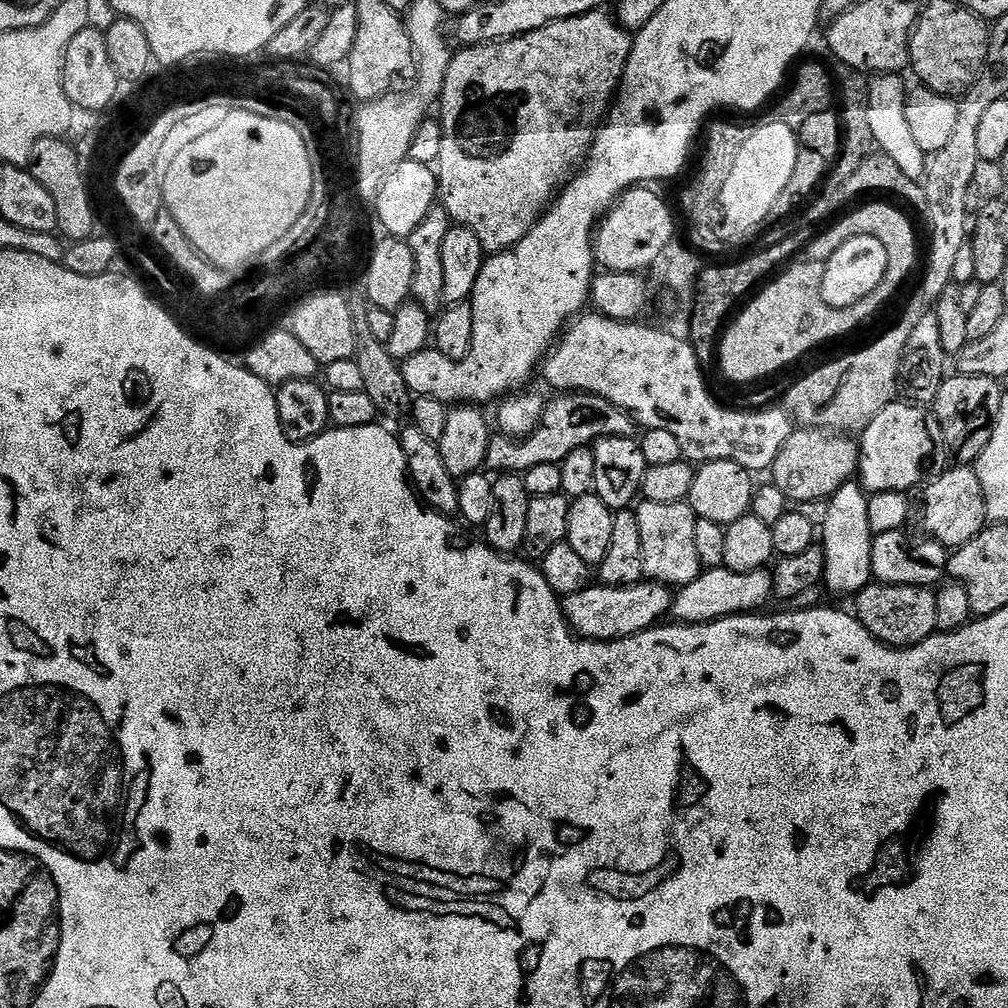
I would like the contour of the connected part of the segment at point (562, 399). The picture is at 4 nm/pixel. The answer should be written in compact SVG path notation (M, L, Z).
M591 392L560 394L557 400L544 410L544 423L524 440L511 440L503 434L493 435L488 447L487 467L496 474L527 474L535 468L559 466L574 450L595 445L606 436L632 438L637 435L638 425L627 412L616 408L609 400L593 396Z

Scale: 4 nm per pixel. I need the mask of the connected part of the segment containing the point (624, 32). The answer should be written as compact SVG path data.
M597 10L587 12L574 18L566 18L558 22L550 22L542 26L542 30L534 30L530 34L515 36L509 40L498 40L494 44L474 44L461 47L455 53L446 70L446 82L440 91L438 107L440 120L438 127L442 130L442 154L438 165L438 200L448 211L453 225L469 228L482 242L485 253L495 254L514 247L540 221L540 217L548 211L553 200L560 195L562 189L570 183L572 177L580 171L588 158L588 152L596 140L600 125L605 123L606 117L615 101L620 80L624 77L626 62L630 58L633 37L627 28L620 25L615 15L607 16L607 11Z

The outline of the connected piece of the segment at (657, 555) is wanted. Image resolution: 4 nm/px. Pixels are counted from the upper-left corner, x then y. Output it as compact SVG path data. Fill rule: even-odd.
M644 500L635 509L635 513L638 526L642 529L642 562L645 577L649 581L666 584L676 590L698 579L702 571L698 549L694 546L694 526L698 518L691 506L687 502L671 504Z

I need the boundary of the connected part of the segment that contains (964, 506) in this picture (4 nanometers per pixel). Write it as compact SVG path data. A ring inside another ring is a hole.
M952 466L949 472L942 473L937 480L930 480L927 481L928 489L924 492L924 520L928 523L927 535L931 539L940 541L949 550L961 548L989 523L982 482L978 482L978 474L975 467L972 466Z

